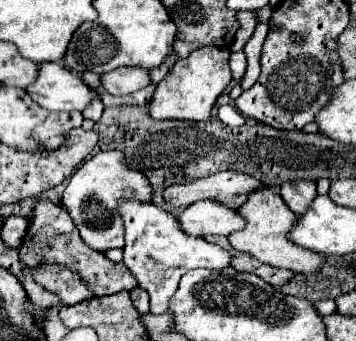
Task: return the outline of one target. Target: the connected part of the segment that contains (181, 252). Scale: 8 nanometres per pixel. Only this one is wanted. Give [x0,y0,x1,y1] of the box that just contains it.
[118,200,230,314]

